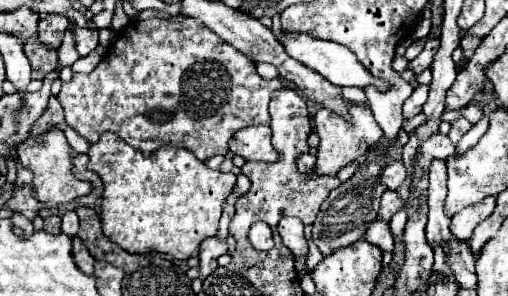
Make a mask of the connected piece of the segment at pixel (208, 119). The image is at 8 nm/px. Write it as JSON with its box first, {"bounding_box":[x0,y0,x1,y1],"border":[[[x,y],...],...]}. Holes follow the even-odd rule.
{"bounding_box":[59,18,283,160],"border":[[[149,18],[127,26],[107,50],[107,56],[91,74],[73,74],[69,82],[63,82],[59,102],[65,110],[65,122],[83,136],[89,144],[95,144],[103,132],[115,132],[127,144],[139,148],[143,154],[151,154],[159,146],[173,144],[193,150],[199,160],[207,160],[217,154],[227,154],[229,138],[247,126],[269,124],[271,94],[283,88],[283,78],[265,80],[255,72],[255,64],[237,48],[223,42],[215,32],[195,24],[193,20],[167,22],[161,18]],[[211,94],[219,94],[219,106],[205,110],[205,102]]]}

